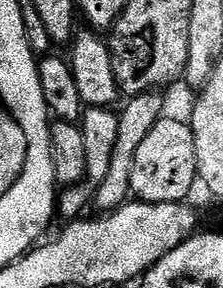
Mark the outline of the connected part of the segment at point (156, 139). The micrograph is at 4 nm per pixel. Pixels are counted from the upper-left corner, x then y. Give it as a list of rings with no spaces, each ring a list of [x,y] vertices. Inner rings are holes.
[[[162,117],[136,151],[136,161],[132,163],[130,177],[131,195],[139,202],[154,202],[158,206],[186,202],[194,190],[194,182],[196,186],[198,181],[194,133],[183,119],[181,122],[178,118]]]

